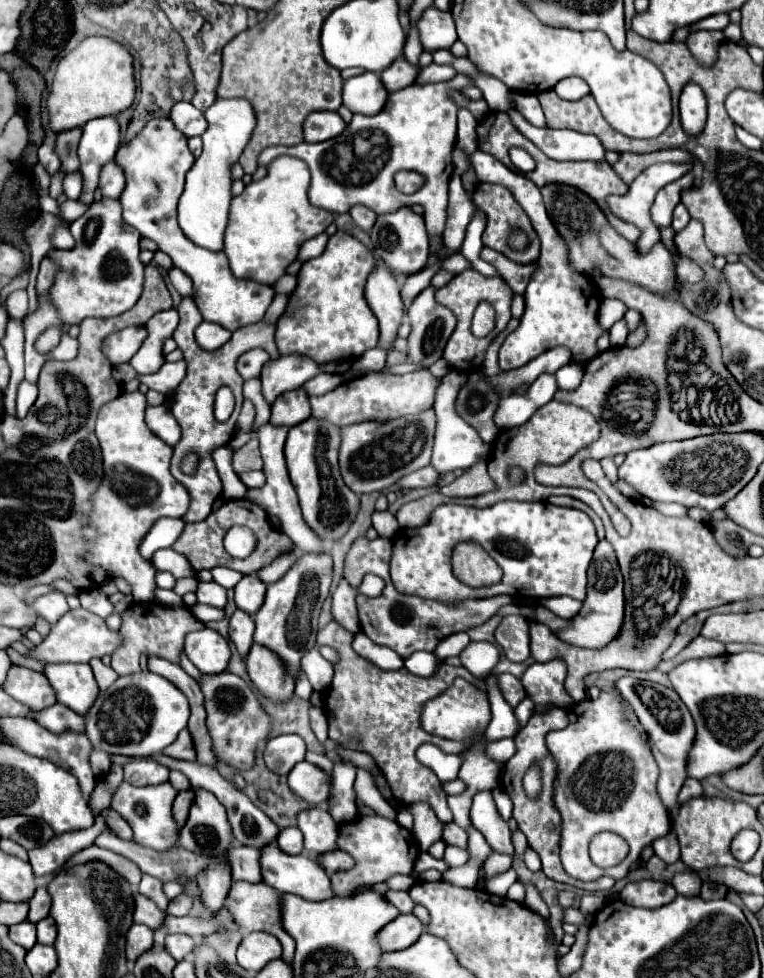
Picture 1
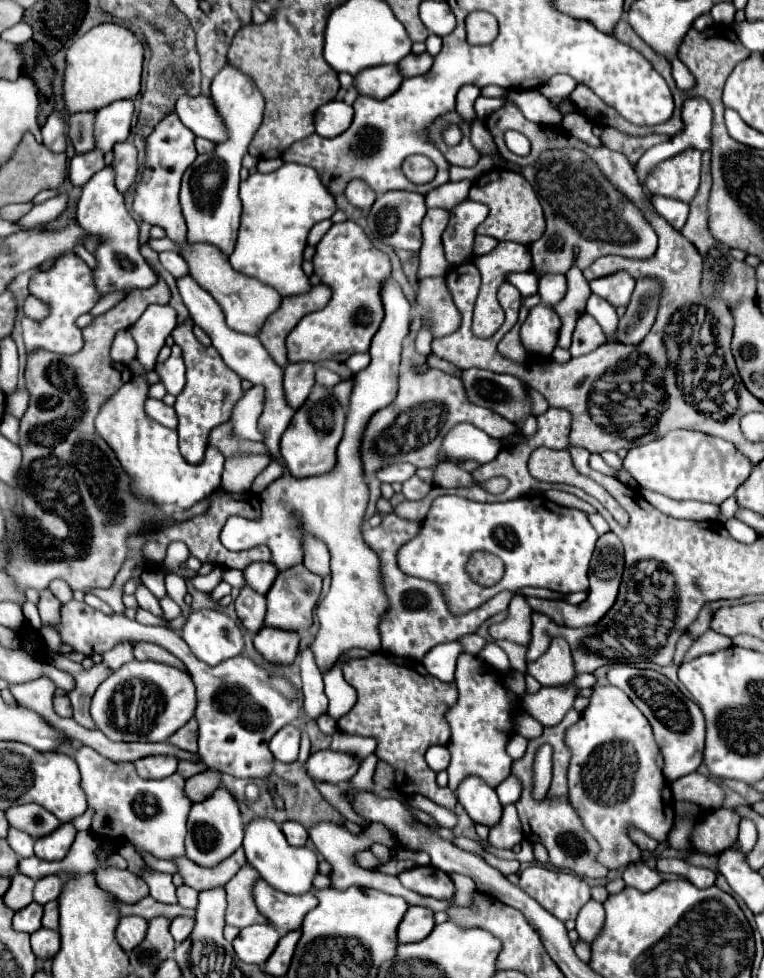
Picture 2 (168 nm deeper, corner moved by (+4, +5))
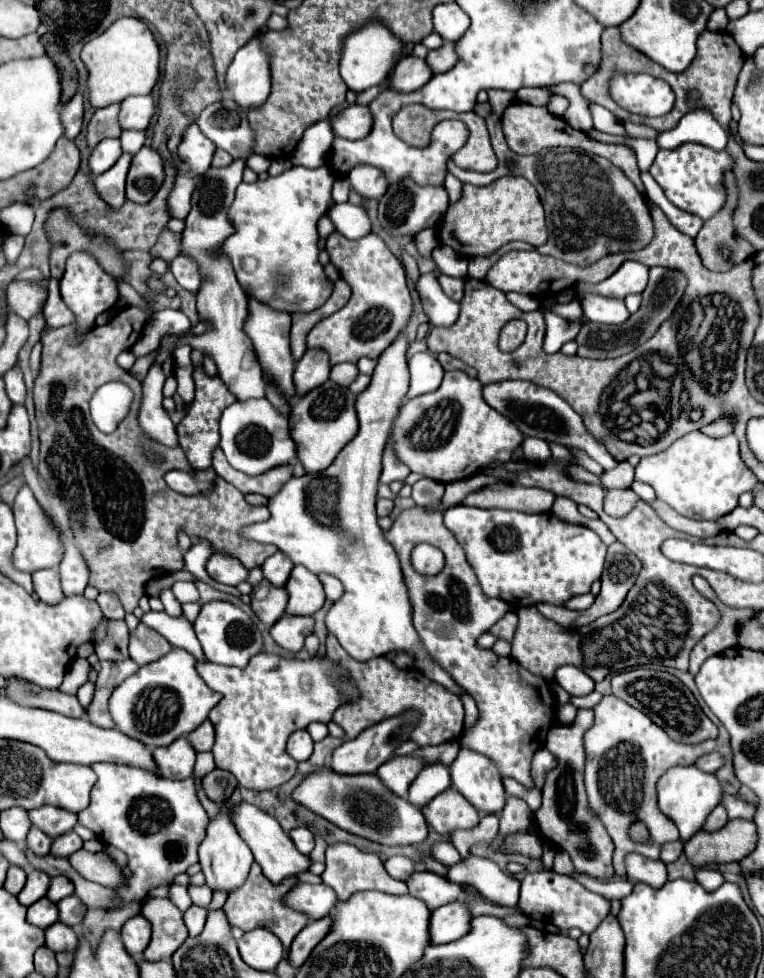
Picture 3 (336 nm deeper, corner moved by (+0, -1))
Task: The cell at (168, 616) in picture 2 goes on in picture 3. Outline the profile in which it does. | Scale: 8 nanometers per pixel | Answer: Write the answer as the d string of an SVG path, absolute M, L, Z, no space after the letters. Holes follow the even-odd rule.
M149 611L141 618L141 622L147 624L149 628L157 630L161 636L165 636L167 642L171 642L171 646L183 648L189 654L193 654L195 658L205 660L205 656L201 652L201 646L199 646L199 640L195 636L193 624L183 614L181 616L169 616L164 611Z

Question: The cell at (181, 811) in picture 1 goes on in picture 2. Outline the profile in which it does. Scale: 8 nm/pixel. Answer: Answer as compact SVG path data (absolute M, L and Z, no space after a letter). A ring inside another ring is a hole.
M209 768L209 770L189 778L185 784L185 792L193 802L201 802L207 796L211 796L219 786L221 786L221 772Z

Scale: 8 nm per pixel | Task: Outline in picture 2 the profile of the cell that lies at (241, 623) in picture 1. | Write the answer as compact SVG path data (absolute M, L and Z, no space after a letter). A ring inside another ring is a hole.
M243 586L241 594L235 600L237 616L249 632L257 632L265 620L265 594L253 592L253 588Z

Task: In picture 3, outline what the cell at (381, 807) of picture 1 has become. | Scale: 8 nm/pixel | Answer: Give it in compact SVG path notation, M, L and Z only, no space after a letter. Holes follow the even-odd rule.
M469 854L459 864L449 868L449 880L459 882L461 886L473 886L487 900L513 908L519 900L519 880L503 872L493 860Z

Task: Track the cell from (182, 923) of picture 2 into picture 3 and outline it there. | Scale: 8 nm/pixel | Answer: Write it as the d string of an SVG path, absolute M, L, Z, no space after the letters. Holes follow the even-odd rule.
M191 906L183 914L183 922L185 922L187 930L189 930L189 936L201 934L201 930L205 926L205 918L207 918L207 908L199 908L199 906Z

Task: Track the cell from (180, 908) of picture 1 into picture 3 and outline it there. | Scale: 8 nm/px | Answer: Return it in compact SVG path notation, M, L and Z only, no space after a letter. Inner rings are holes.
M189 886L189 896L191 896L193 904L207 908L211 902L211 888L209 886Z

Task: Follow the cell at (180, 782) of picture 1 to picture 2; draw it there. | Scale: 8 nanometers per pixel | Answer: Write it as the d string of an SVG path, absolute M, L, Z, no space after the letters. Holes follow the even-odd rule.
M181 760L181 762L179 762L179 768L177 768L177 772L179 772L183 778L191 778L191 776L203 772L203 770L207 770L207 766L203 764L203 760L197 760L197 764Z

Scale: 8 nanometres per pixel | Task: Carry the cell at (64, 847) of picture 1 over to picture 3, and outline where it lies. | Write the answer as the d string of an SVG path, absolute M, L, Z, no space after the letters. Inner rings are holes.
M67 832L67 834L57 836L53 840L51 856L55 856L55 858L69 858L71 854L75 854L81 848L83 848L83 840L75 832Z

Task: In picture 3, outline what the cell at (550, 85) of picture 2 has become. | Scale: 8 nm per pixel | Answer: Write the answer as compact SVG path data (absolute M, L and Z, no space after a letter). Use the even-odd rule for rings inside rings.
M521 88L519 90L519 100L533 106L547 106L551 96L553 96L551 88Z

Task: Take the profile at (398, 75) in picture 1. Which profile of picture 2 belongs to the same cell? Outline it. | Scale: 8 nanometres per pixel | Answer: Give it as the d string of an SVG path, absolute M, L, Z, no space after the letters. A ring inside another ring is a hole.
M429 52L409 54L399 62L399 66L401 66L401 72L403 72L405 78L419 76L419 74L425 74L433 66L433 56Z

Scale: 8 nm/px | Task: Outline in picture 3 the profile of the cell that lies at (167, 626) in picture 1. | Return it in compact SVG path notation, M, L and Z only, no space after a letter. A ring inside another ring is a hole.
M111 620L109 634L105 636L105 642L95 646L95 654L99 656L99 660L121 662L129 658L127 646L129 646L129 630L125 620Z

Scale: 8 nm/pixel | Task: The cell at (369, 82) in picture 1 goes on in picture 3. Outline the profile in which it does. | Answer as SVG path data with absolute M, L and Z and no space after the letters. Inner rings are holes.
M407 56L403 60L399 60L393 68L393 72L389 74L389 90L397 90L401 94L409 94L413 90L419 90L433 74L429 74L429 68L425 66L425 62L417 56Z

